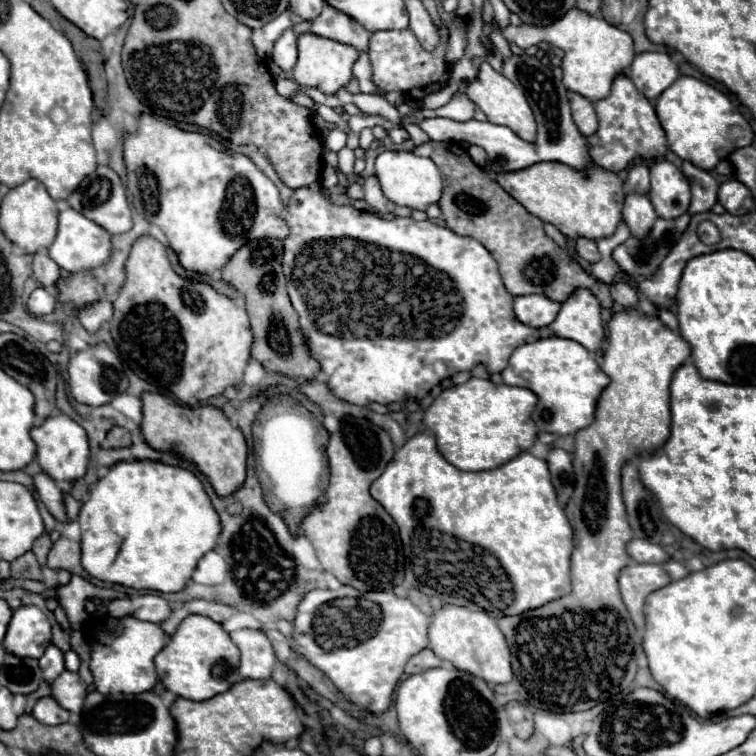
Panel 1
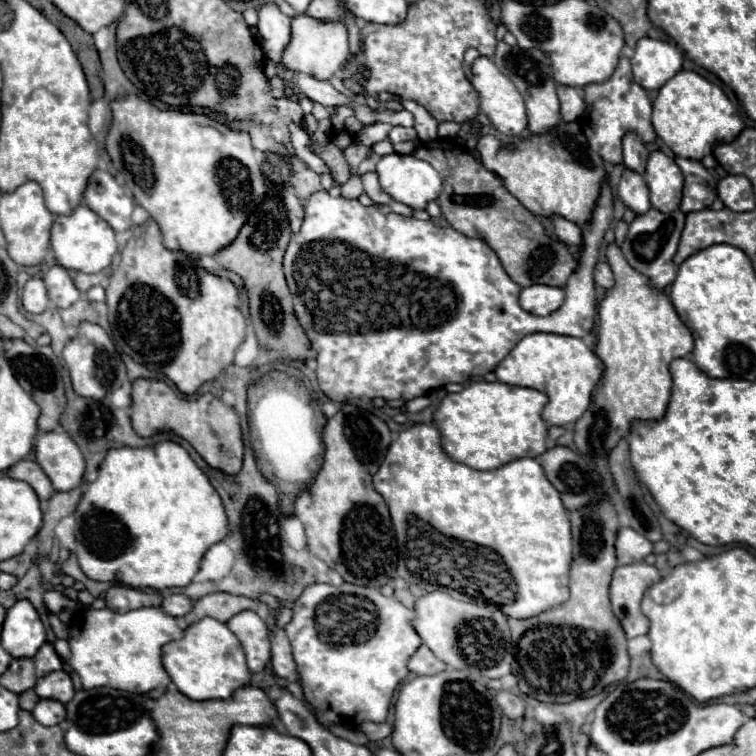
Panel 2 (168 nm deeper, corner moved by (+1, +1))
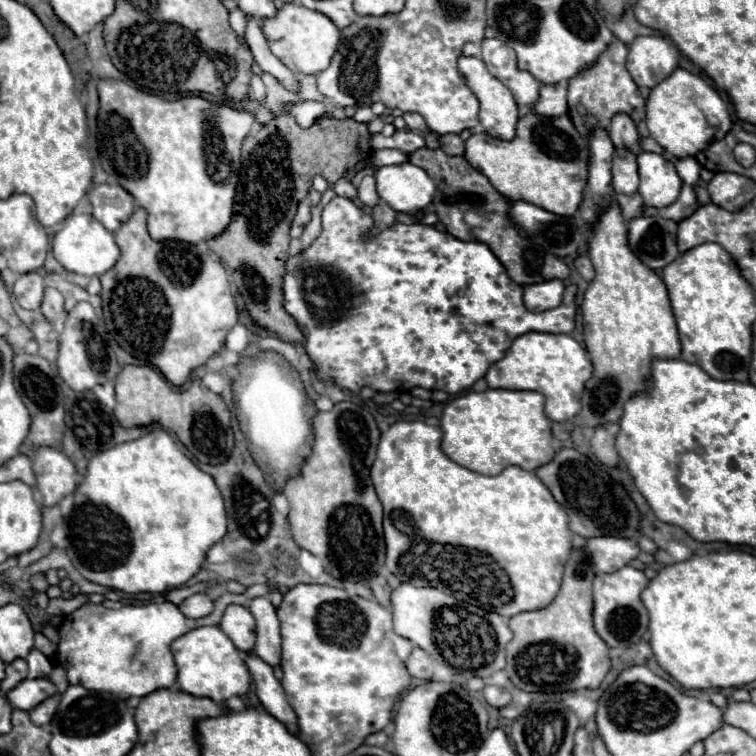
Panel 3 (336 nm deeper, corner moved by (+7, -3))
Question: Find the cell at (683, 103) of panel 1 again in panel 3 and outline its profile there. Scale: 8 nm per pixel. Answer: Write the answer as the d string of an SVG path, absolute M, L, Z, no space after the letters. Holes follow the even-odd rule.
M675 68L657 88L651 88L647 98L647 128L651 138L671 156L687 158L705 150L713 140L721 140L731 128L731 116L713 86L683 68Z

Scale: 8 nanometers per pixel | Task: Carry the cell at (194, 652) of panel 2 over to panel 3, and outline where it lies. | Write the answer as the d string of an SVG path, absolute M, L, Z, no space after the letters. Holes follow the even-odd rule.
M201 626L181 638L171 646L175 664L179 670L177 684L183 692L197 698L211 698L215 702L225 702L231 696L245 696L251 686L251 676L245 666L243 654L231 642L231 638L219 626Z

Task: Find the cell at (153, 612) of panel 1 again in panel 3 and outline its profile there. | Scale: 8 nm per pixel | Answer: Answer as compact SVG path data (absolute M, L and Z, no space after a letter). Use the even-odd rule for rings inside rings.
M193 594L179 604L179 610L189 618L203 618L213 612L215 600L207 594Z

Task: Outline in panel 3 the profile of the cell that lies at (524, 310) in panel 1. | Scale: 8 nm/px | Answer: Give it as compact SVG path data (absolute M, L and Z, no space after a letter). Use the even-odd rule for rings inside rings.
M547 280L541 284L525 286L525 306L533 312L543 312L557 308L563 300L565 282L563 280Z

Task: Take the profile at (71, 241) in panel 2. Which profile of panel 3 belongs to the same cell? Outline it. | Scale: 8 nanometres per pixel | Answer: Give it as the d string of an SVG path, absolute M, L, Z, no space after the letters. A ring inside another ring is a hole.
M73 214L69 216L61 228L57 230L53 238L53 256L55 260L69 272L85 274L85 276L101 276L119 258L119 248L115 244L113 232L109 232L99 220L95 220L91 214Z

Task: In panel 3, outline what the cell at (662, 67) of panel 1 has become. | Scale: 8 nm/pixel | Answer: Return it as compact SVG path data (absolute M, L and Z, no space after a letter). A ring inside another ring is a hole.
M637 36L627 54L627 70L637 86L653 88L677 68L679 50L665 36Z

